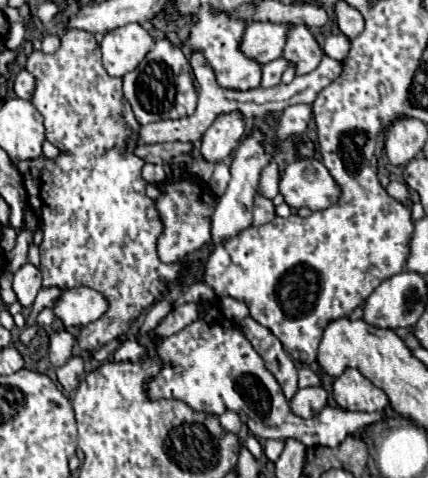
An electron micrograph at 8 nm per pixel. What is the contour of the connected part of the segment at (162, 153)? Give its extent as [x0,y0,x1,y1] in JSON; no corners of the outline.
[134,142,194,164]

